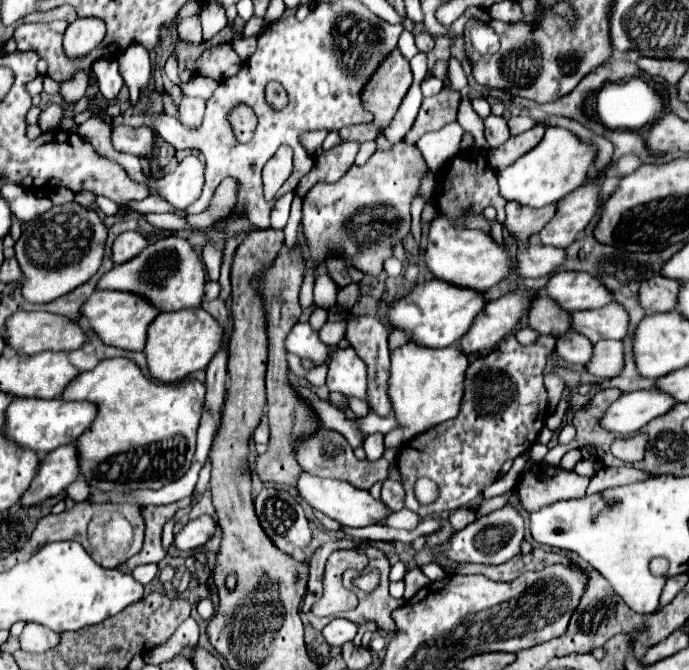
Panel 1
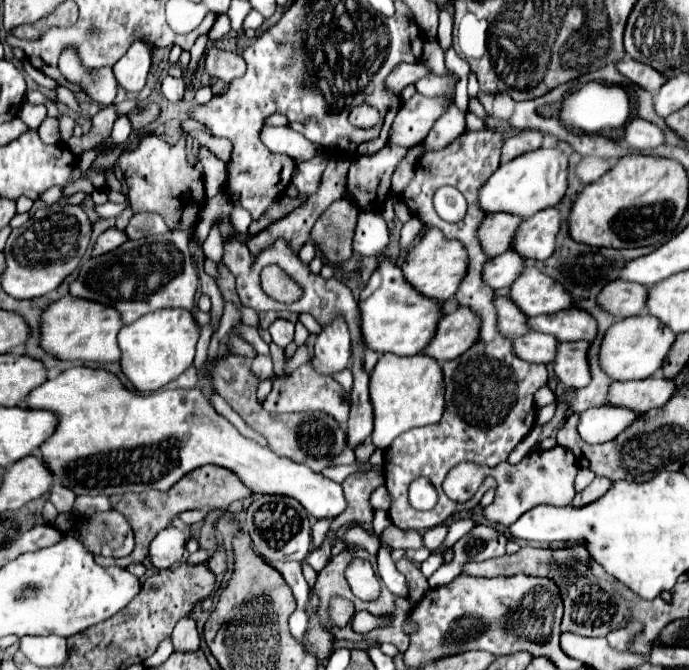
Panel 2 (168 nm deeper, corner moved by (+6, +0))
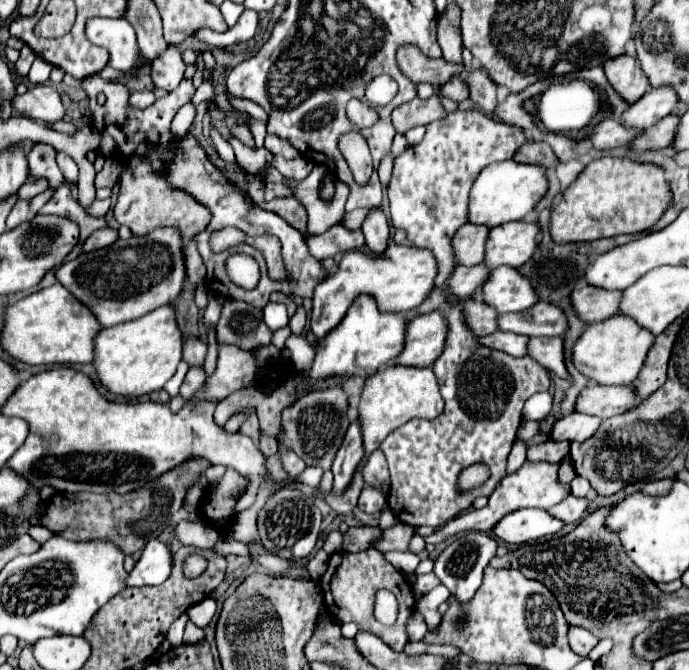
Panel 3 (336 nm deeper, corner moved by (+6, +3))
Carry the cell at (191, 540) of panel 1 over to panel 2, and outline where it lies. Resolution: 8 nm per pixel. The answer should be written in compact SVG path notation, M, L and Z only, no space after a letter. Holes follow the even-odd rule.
M168 526L164 528L150 544L150 560L156 568L166 570L172 564L180 562L184 558L184 546L186 546L186 532L176 528L176 526Z

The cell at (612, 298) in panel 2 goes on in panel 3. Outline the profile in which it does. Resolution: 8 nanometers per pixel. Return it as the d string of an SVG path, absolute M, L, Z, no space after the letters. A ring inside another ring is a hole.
M590 285L578 287L570 293L572 307L576 311L576 317L584 323L596 323L612 317L618 313L618 295L620 291L602 291Z

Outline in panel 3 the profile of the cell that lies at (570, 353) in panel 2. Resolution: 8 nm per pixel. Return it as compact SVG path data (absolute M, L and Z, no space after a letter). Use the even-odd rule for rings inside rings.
M562 337L554 339L530 339L528 341L528 357L540 363L550 373L558 375L560 379L570 379L564 367L564 353L562 353Z

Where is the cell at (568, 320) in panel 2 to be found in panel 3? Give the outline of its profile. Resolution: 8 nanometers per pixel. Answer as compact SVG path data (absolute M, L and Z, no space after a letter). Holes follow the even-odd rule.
M538 301L532 307L518 313L498 315L500 331L510 331L526 337L558 337L564 335L566 327L568 323L562 311L544 301Z

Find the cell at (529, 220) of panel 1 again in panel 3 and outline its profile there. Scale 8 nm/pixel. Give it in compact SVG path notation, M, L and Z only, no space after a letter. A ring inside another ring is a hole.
M464 223L452 237L452 249L458 265L474 267L484 261L484 241L488 235L488 227L474 227L472 223Z

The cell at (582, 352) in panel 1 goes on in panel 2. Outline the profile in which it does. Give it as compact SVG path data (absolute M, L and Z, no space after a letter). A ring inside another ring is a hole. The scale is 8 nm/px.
M530 332L524 338L514 340L514 350L522 360L538 362L538 364L550 364L556 358L556 346L558 340L550 334L542 332Z

